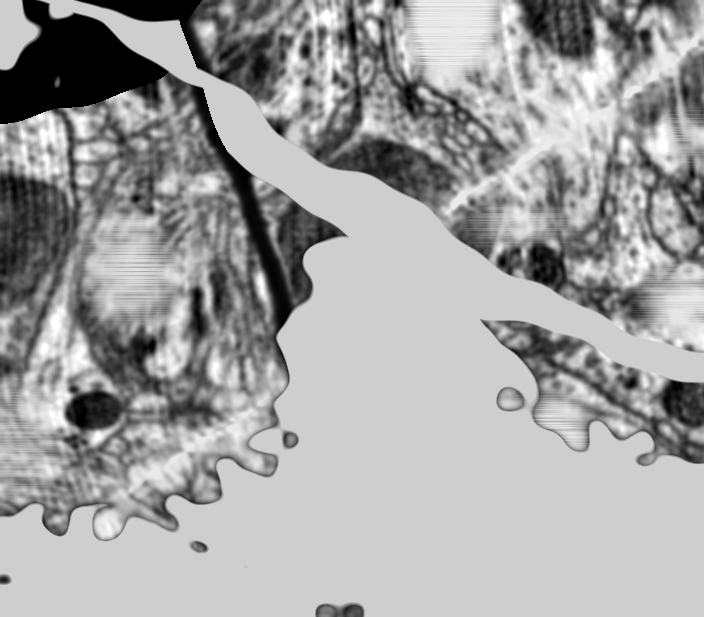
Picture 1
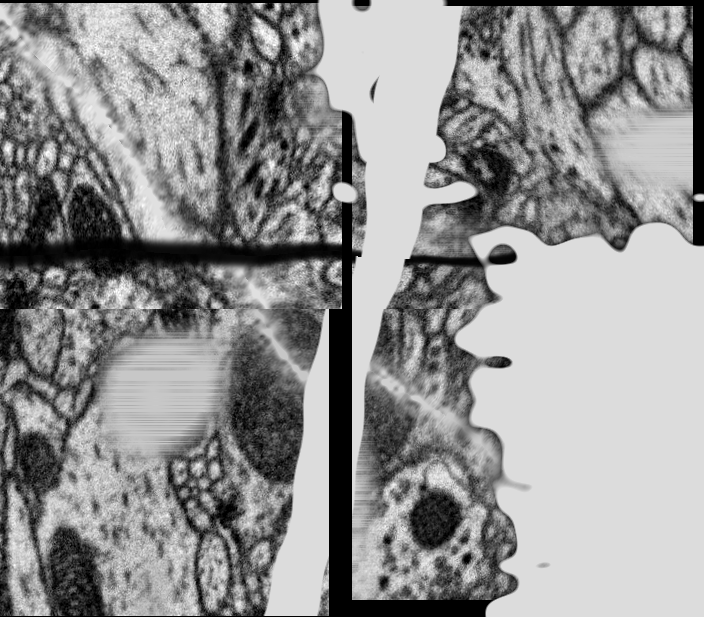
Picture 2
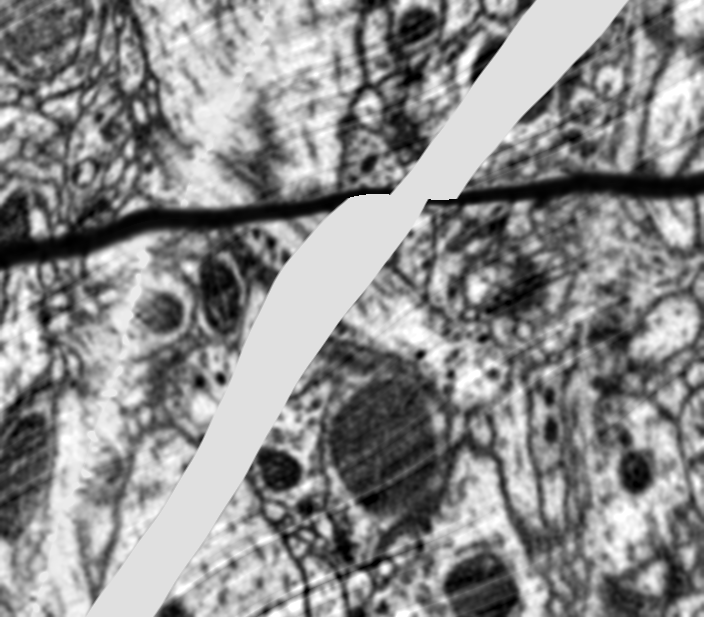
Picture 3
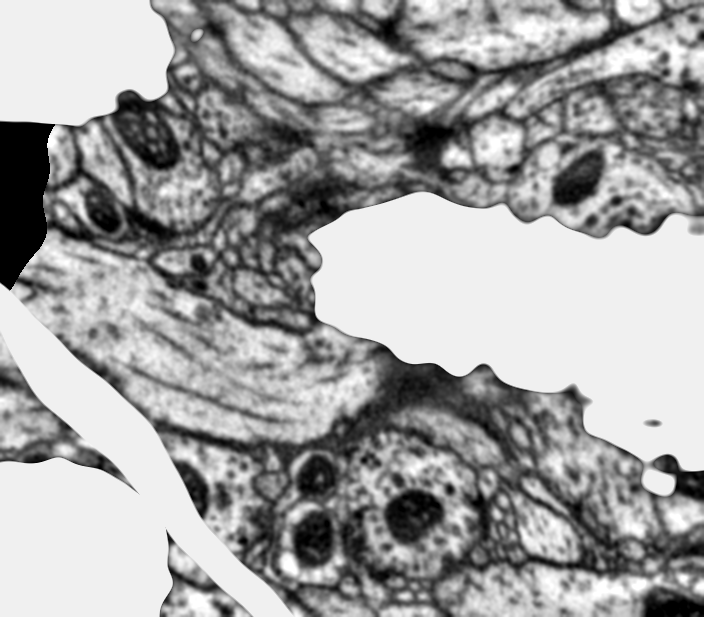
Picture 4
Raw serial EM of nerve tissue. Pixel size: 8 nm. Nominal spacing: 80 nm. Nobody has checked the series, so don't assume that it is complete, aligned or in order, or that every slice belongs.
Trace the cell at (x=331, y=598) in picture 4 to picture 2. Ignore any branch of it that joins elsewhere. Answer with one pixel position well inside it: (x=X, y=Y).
(x=39, y=324)

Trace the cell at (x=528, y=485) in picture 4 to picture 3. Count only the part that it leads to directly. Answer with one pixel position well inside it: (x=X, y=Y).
(x=359, y=583)

